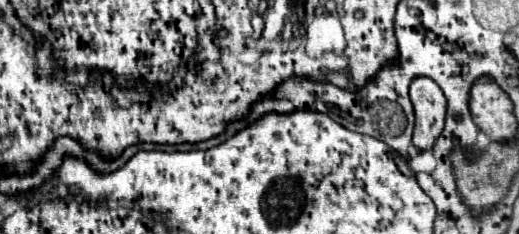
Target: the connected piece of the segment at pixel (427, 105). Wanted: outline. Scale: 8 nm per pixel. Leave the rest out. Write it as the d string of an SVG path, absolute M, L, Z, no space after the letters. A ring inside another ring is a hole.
M418 77L410 85L410 99L416 111L412 145L420 151L428 151L444 129L446 97L432 79Z

